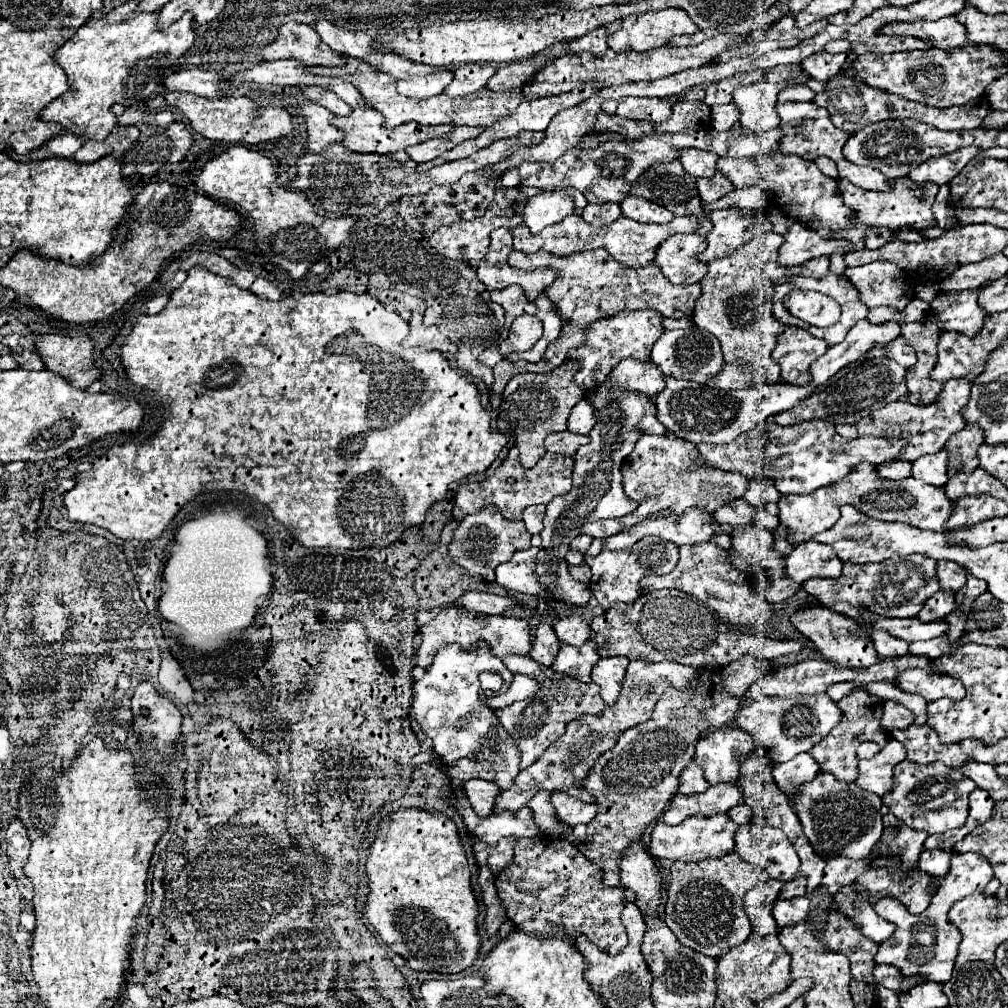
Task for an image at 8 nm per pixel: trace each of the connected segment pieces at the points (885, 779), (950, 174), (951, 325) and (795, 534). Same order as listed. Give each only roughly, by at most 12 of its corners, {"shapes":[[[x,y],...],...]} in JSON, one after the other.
{"shapes":[[[893,736],[859,762],[855,784],[883,796],[893,786],[893,766],[907,758]],[[969,146],[915,166],[913,182],[951,182],[979,152]],[[981,288],[939,292],[937,326],[975,336],[985,320]],[[857,464],[809,496],[781,496],[787,542],[829,530],[851,504],[877,520],[945,532],[955,502],[913,476]]]}

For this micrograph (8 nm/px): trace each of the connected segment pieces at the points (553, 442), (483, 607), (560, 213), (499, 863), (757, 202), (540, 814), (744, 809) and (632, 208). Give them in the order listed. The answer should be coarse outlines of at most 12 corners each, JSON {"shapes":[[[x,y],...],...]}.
{"shapes":[[[553,432],[545,448],[555,454],[573,456],[589,438],[581,434]],[[465,592],[449,606],[473,614],[505,614],[517,600]],[[541,192],[525,206],[533,234],[573,214],[567,192]],[[473,838],[477,864],[497,876],[513,860],[515,838],[485,846]],[[757,186],[733,190],[717,202],[703,204],[707,212],[735,206],[762,210],[768,206]],[[547,792],[529,800],[533,820],[545,836],[565,838]],[[739,804],[729,810],[735,824],[745,824],[751,818],[751,808]],[[637,196],[621,202],[623,216],[641,224],[667,224],[669,210]]]}

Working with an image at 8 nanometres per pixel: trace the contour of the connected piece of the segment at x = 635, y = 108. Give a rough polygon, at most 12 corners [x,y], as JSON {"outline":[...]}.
{"outline":[[621,98],[617,114],[631,120],[665,122],[667,98]]}

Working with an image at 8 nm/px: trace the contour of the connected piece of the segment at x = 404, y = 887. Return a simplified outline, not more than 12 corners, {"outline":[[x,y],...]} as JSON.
{"outline":[[399,808],[367,850],[363,914],[413,970],[479,952],[445,812]]}

